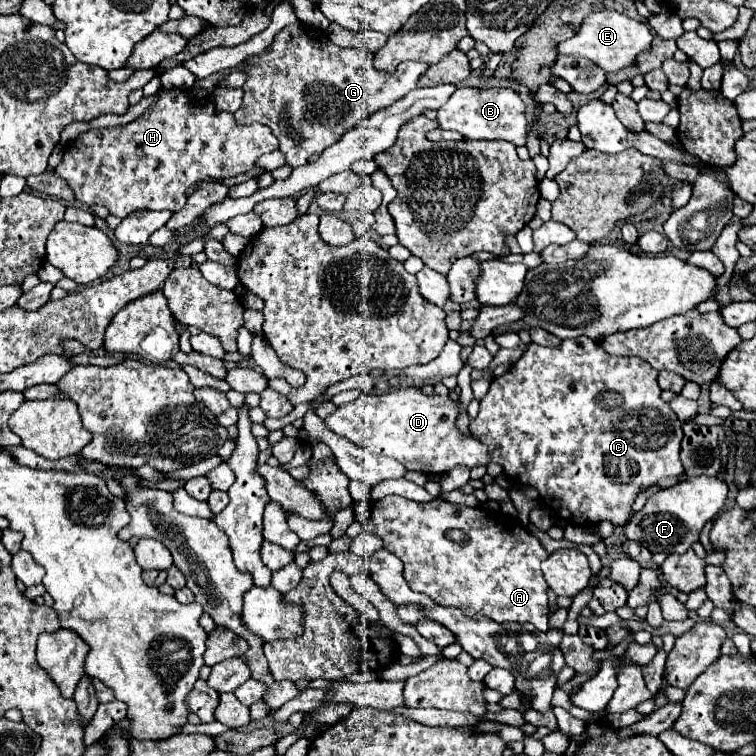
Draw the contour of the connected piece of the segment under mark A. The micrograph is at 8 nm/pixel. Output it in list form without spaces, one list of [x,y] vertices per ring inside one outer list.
[[[387,496],[373,502],[371,518],[365,522],[365,532],[381,536],[385,548],[397,554],[399,560],[405,564],[405,580],[409,582],[409,586],[431,596],[431,600],[437,600],[437,604],[453,606],[465,612],[465,616],[483,614],[491,620],[497,620],[499,624],[531,622],[537,630],[547,632],[547,584],[541,576],[539,566],[549,554],[539,544],[539,540],[527,532],[525,526],[519,524],[517,536],[513,524],[505,524],[503,520],[485,514],[479,508],[451,504],[441,498],[435,498],[431,502],[415,502],[403,496]]]

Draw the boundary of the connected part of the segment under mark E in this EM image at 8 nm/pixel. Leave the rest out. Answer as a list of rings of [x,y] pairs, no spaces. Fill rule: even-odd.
[[[601,10],[601,12],[591,12],[573,38],[559,42],[557,52],[587,58],[605,72],[617,72],[621,68],[631,66],[637,54],[649,50],[651,40],[653,40],[653,34],[649,26],[645,26],[643,22],[633,20],[615,10]]]

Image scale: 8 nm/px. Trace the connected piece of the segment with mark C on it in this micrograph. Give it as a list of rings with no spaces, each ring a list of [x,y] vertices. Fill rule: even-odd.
[[[577,336],[573,340],[561,342],[557,348],[543,348],[537,344],[529,344],[529,348],[521,354],[521,358],[511,366],[511,370],[499,378],[495,378],[489,386],[489,392],[481,400],[479,406],[479,416],[469,424],[469,430],[481,444],[485,444],[493,456],[493,462],[503,466],[505,476],[523,486],[531,486],[539,492],[541,500],[553,508],[553,512],[571,524],[577,526],[589,526],[589,524],[599,524],[603,520],[609,520],[615,528],[623,528],[629,522],[629,516],[633,516],[633,502],[637,494],[653,484],[657,484],[663,478],[677,478],[683,472],[683,464],[679,460],[679,444],[683,438],[681,426],[683,422],[677,420],[675,412],[669,408],[667,402],[659,398],[661,388],[657,384],[657,370],[649,368],[645,360],[637,358],[627,358],[627,356],[609,356],[597,340],[589,340],[587,336]]]

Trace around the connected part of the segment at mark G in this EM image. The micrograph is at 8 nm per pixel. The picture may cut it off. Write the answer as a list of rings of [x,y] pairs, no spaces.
[[[301,22],[281,30],[269,50],[249,60],[253,66],[247,70],[247,82],[243,84],[243,104],[233,116],[239,124],[259,122],[269,126],[291,168],[303,166],[313,154],[321,154],[349,132],[353,124],[415,90],[417,80],[429,68],[423,62],[401,62],[395,72],[375,70],[369,50],[341,48],[323,30]]]

